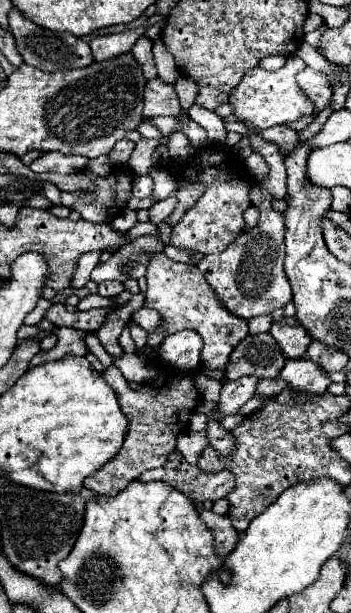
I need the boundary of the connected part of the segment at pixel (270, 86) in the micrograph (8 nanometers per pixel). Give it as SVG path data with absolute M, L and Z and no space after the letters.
M290 56L286 64L276 70L264 70L260 66L248 70L238 84L238 88L230 96L230 104L234 106L234 116L238 116L244 122L252 122L256 128L270 128L278 124L288 124L294 120L300 120L314 112L314 104L308 100L304 90L296 82L296 74L304 70L306 64L298 56Z

